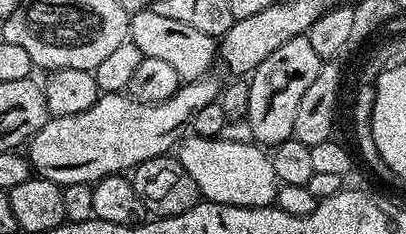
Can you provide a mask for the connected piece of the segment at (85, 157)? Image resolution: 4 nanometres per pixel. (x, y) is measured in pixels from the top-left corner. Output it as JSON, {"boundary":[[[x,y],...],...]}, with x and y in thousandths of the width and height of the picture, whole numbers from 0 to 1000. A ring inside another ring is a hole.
{"boundary":[[[512,308],[490,333],[453,346],[433,402],[394,436],[342,436],[303,393],[254,402],[229,444],[229,462],[209,479],[148,504],[118,500],[108,538],[86,568],[74,607],[64,611],[62,658],[74,688],[79,731],[94,756],[131,769],[143,795],[232,786],[249,774],[261,744],[303,744],[345,709],[357,684],[404,671],[419,645],[411,637],[421,620],[421,637],[433,620],[443,585],[441,551],[468,526],[480,474],[505,462],[505,444],[532,432],[542,397],[544,346],[539,350],[530,308]]]}

